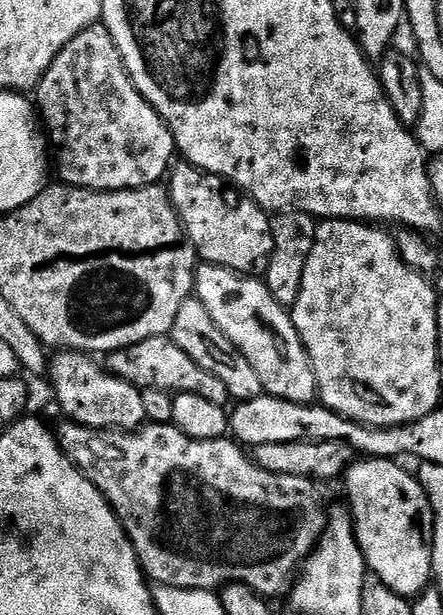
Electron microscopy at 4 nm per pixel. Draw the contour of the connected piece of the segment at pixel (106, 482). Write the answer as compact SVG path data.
M74 421L63 422L67 423L57 427L60 449L69 457L71 464L105 496L107 504L115 510L115 515L119 518L124 533L129 537L133 549L137 553L139 566L143 568L143 574L152 584L164 583L170 587L180 587L181 589L218 592L228 583L244 583L260 597L286 596L297 578L297 572L302 568L308 555L315 550L315 544L323 536L323 529L327 526L328 512L325 507L323 511L323 499L319 496L318 489L315 488L318 487L316 480L306 479L303 476L282 475L262 468L234 438L224 437L201 441L181 433L181 429L177 429L171 423L147 423L133 431L117 431L86 427Z

